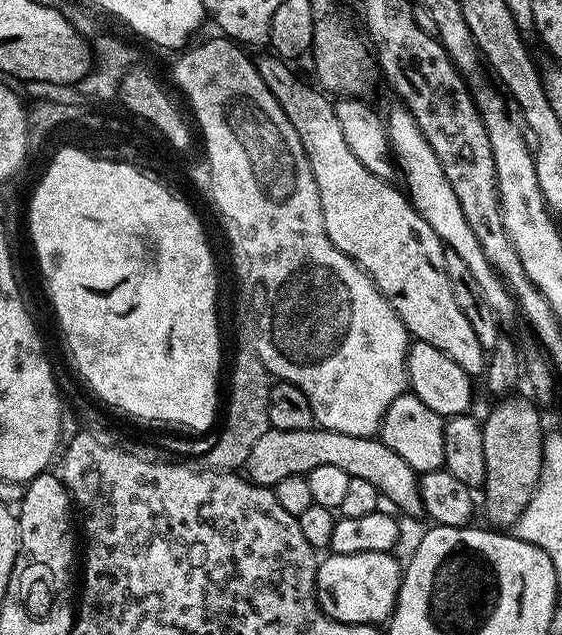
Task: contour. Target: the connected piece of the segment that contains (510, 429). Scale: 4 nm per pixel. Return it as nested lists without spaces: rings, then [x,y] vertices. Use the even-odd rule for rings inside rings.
[[[503,397],[483,419],[483,458],[486,460],[486,476],[482,493],[484,508],[491,522],[498,528],[513,527],[522,516],[526,504],[536,491],[540,469],[544,463],[544,439],[546,430],[540,427],[537,403],[531,397]]]

